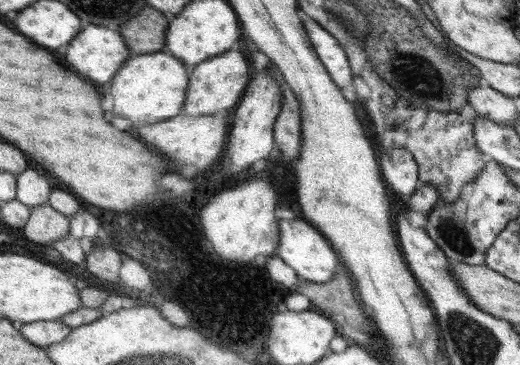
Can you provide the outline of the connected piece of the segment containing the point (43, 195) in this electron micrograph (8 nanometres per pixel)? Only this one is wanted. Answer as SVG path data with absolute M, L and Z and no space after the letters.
M27 168L16 176L16 198L23 205L33 208L48 203L49 193L49 181L35 169Z

